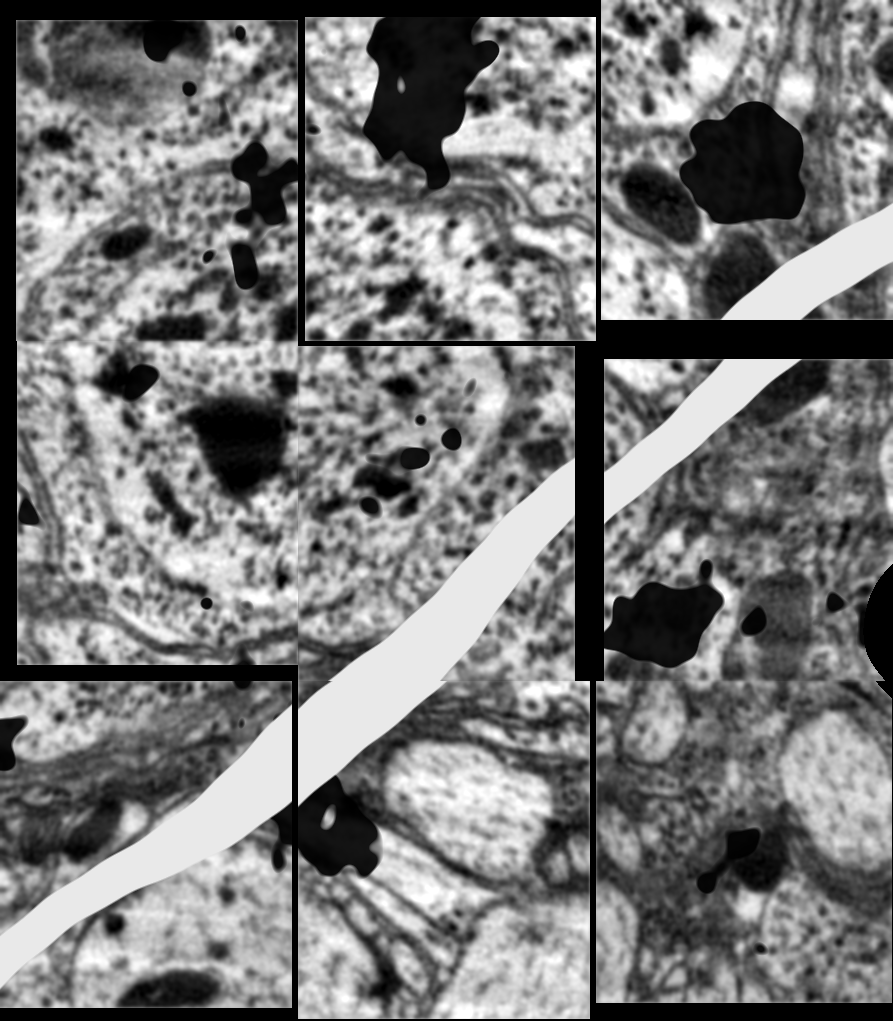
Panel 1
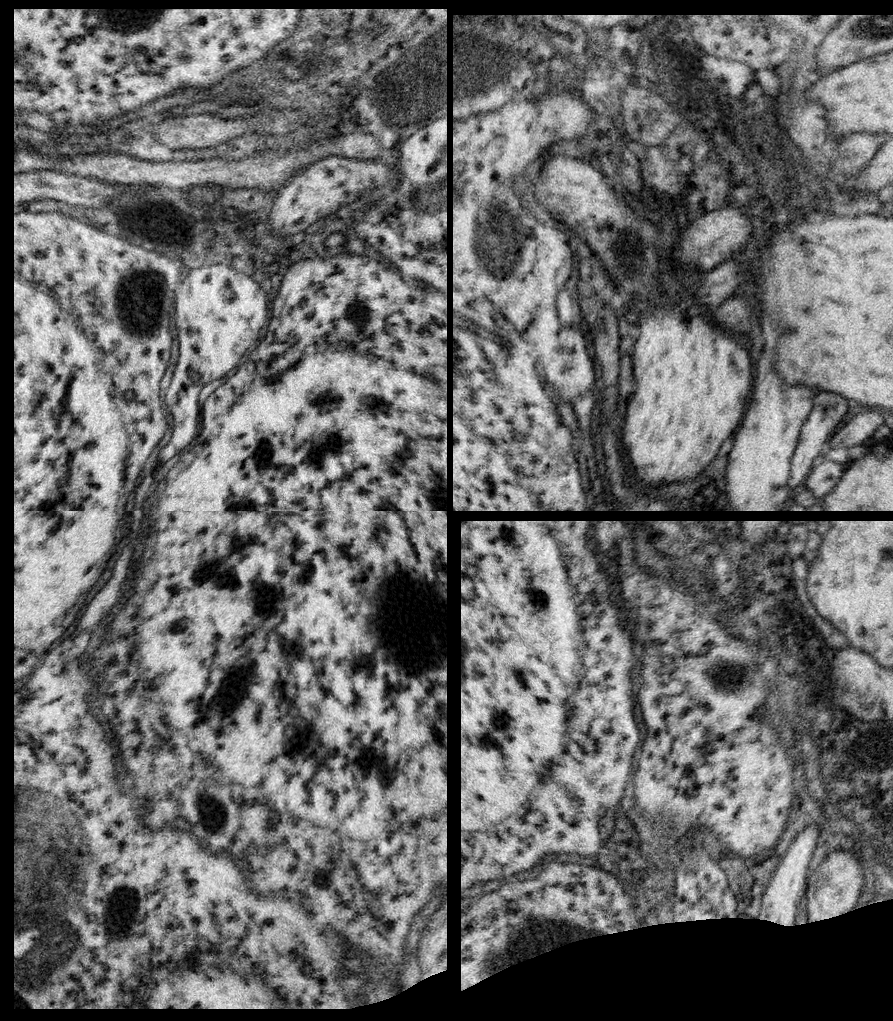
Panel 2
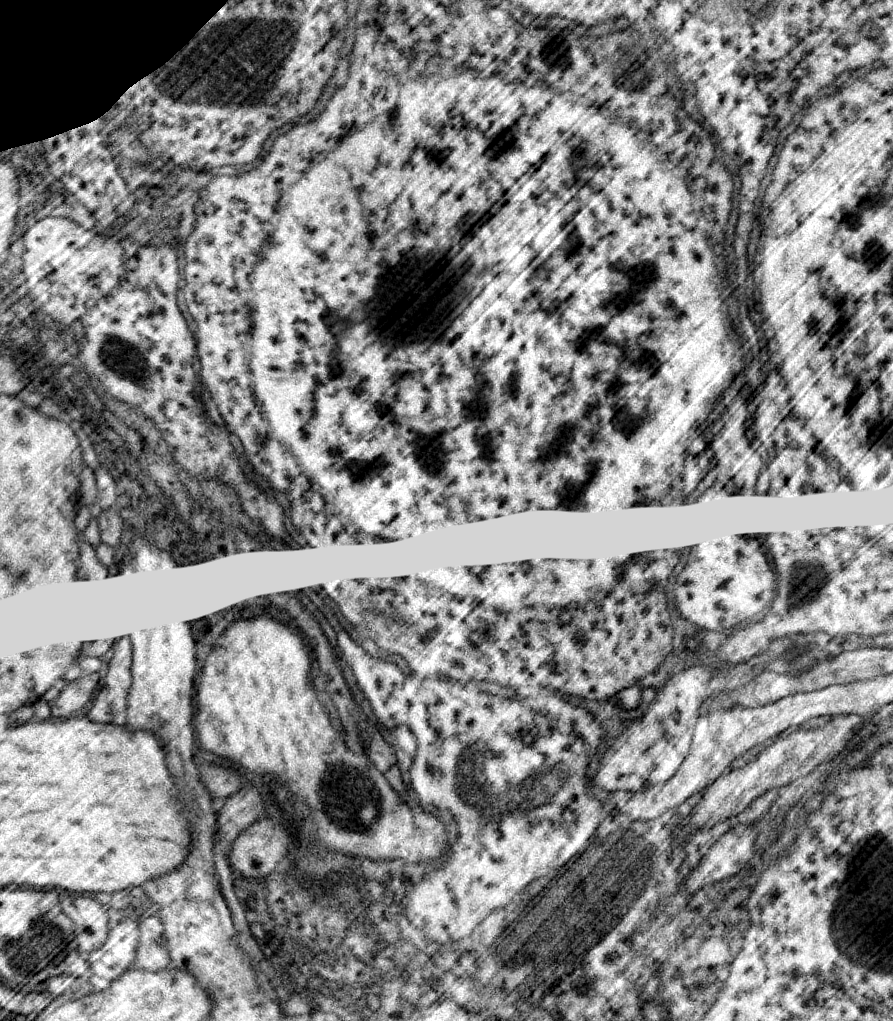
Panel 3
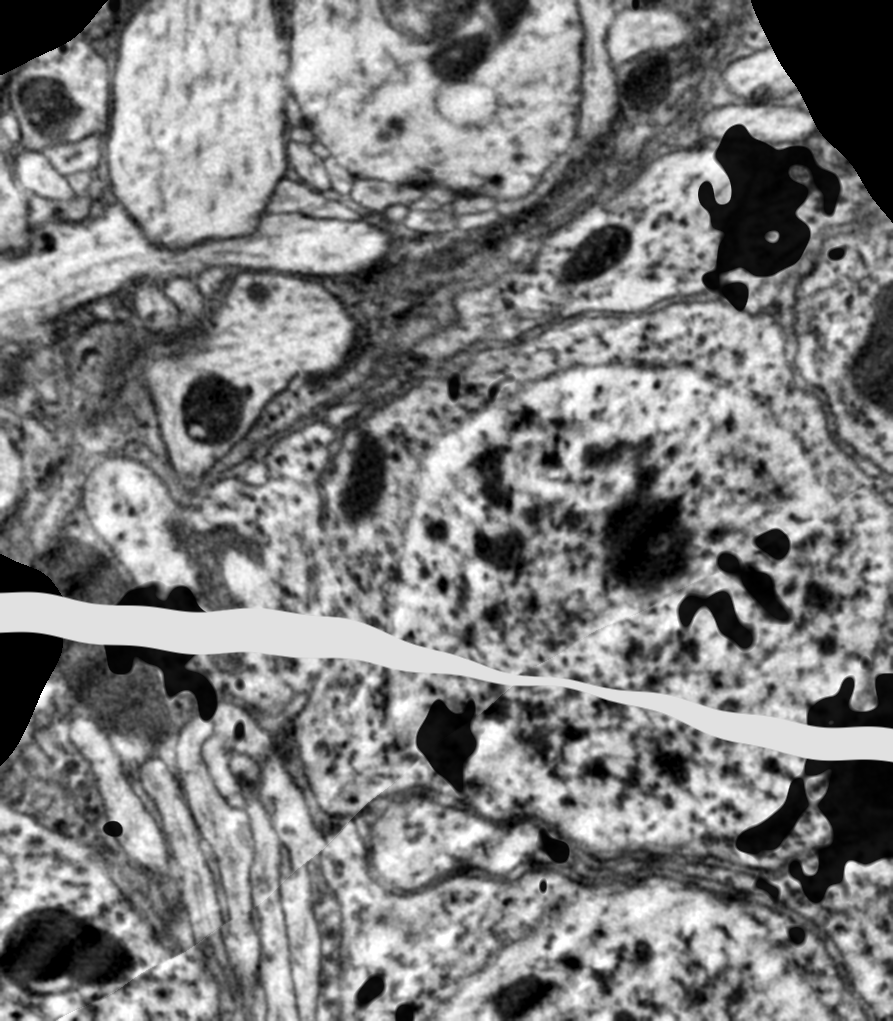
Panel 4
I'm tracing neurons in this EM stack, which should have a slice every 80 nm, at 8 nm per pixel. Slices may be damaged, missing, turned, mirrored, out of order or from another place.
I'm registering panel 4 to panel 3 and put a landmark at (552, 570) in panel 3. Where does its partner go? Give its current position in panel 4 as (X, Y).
(425, 685)

